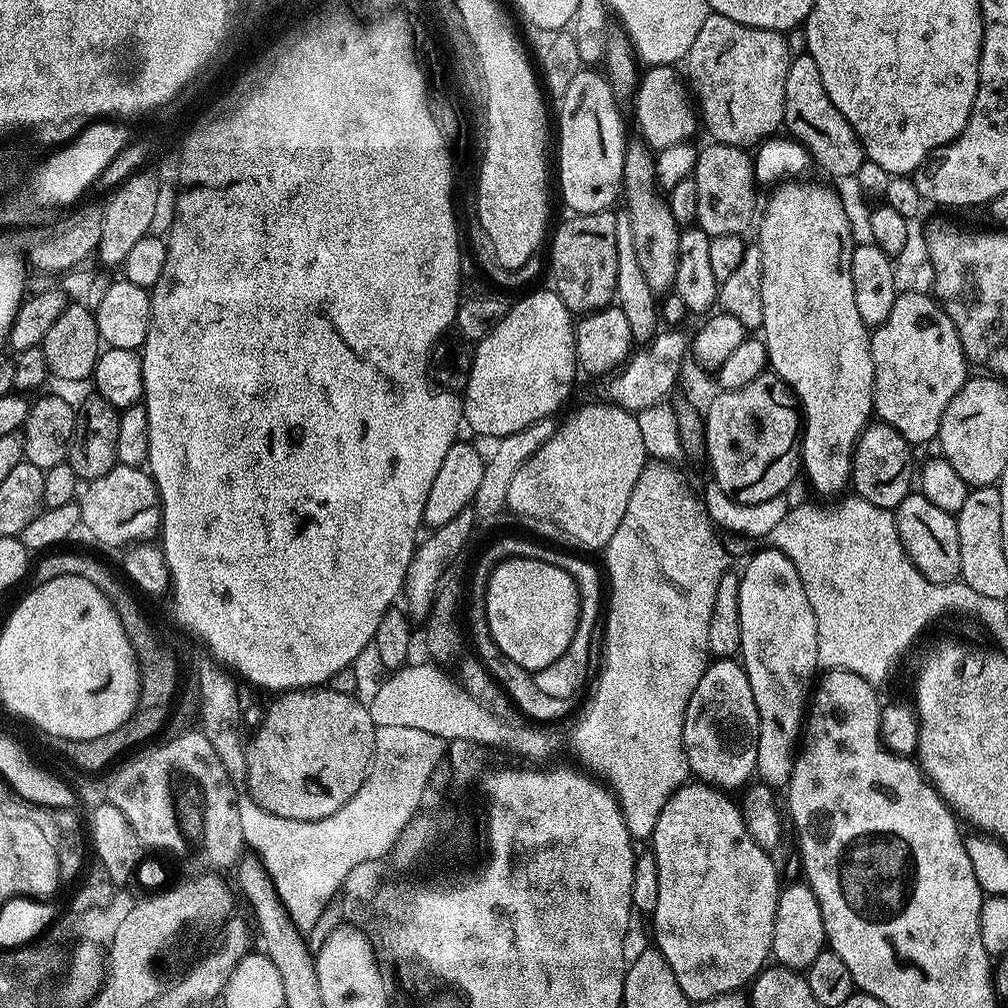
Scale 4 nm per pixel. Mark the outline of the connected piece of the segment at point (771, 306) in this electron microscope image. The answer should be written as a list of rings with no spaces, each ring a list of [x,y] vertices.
[[[792,178],[773,187],[771,192],[772,197],[765,208],[763,205],[758,220],[758,243],[762,250],[762,339],[768,350],[768,368],[792,389],[802,413],[798,460],[803,475],[804,472],[808,475],[813,490],[820,495],[817,497],[832,498],[843,493],[844,487],[849,487],[856,439],[874,416],[874,358],[870,328],[858,314],[850,274],[854,224],[848,220],[845,201],[824,184],[811,184],[808,178]]]

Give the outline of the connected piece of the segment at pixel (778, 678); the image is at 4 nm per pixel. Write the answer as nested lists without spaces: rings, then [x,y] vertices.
[[[771,546],[764,548],[756,557],[753,555],[747,561],[749,564],[745,566],[744,572],[739,573],[738,610],[742,618],[739,659],[750,678],[754,706],[758,706],[760,741],[755,775],[769,788],[780,790],[787,785],[788,775],[792,773],[792,762],[796,759],[797,744],[801,739],[802,725],[806,720],[810,685],[818,672],[818,624],[814,622],[814,612],[810,610],[810,602],[806,602],[802,580],[798,578],[798,570],[794,570],[794,564],[790,562],[790,558],[786,558],[786,554],[782,554]]]

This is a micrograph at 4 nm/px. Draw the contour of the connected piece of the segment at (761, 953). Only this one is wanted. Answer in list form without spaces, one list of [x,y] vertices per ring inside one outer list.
[[[687,782],[669,798],[668,804],[658,814],[657,825],[650,837],[650,851],[654,854],[658,866],[658,906],[650,914],[652,932],[656,935],[655,947],[670,962],[670,970],[674,970],[674,978],[678,978],[678,986],[682,986],[682,994],[690,1002],[709,1000],[718,994],[735,992],[751,985],[752,981],[764,971],[772,954],[772,939],[774,938],[774,914],[776,903],[782,891],[781,881],[776,881],[776,864],[769,853],[756,845],[754,838],[744,829],[742,808],[739,803],[731,800],[729,793],[717,790],[703,782]]]

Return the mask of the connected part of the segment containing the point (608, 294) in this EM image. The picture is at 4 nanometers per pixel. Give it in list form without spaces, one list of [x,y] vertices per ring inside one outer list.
[[[609,210],[607,212],[582,212],[579,214],[569,215],[569,220],[557,230],[553,231],[550,236],[550,244],[552,240],[552,264],[550,260],[550,272],[552,268],[552,280],[554,290],[562,298],[562,302],[567,306],[573,314],[587,314],[597,312],[603,308],[609,307],[616,299],[616,287],[618,286],[618,238],[616,237],[616,212]]]

